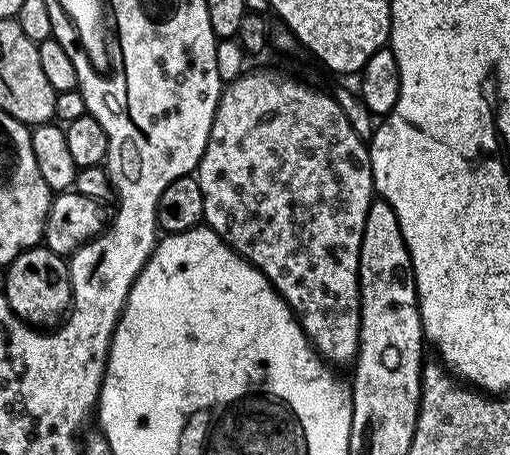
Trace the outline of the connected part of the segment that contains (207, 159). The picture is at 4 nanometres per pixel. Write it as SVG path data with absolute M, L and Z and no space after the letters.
M247 72L235 81L228 83L219 94L219 105L209 130L209 142L205 154L199 160L197 179L201 186L201 198L205 198L203 219L206 227L211 228L233 249L238 256L251 263L277 290L277 294L291 307L295 320L303 328L303 333L311 341L312 348L324 361L350 365L359 352L359 331L361 330L361 302L359 301L358 268L361 258L362 231L365 218L373 201L375 180L371 177L371 154L365 140L355 133L349 117L331 96L294 80L279 72Z

